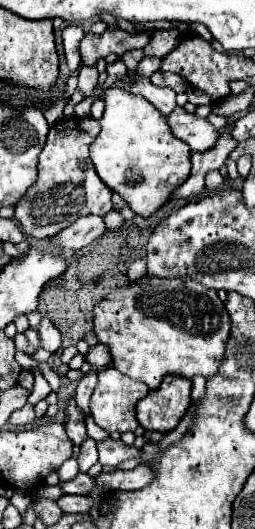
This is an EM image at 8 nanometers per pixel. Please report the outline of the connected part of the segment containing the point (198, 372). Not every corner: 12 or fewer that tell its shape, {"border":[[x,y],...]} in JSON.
{"border":[[144,276],[94,306],[116,370],[156,390],[218,374],[230,316]]}

